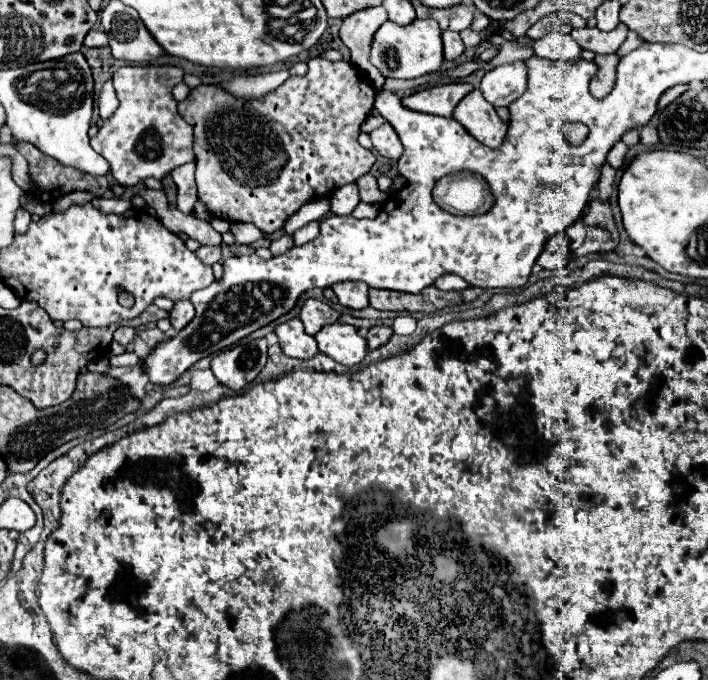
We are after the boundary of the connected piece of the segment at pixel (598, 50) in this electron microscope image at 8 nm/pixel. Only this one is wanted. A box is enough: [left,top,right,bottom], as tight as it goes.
[572,24,628,54]

